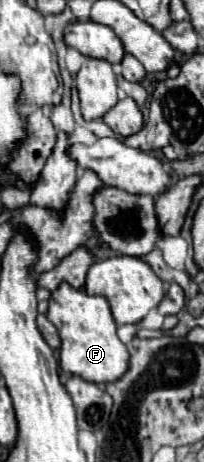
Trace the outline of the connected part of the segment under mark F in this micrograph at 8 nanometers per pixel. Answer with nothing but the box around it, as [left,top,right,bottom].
[47,282,129,382]

